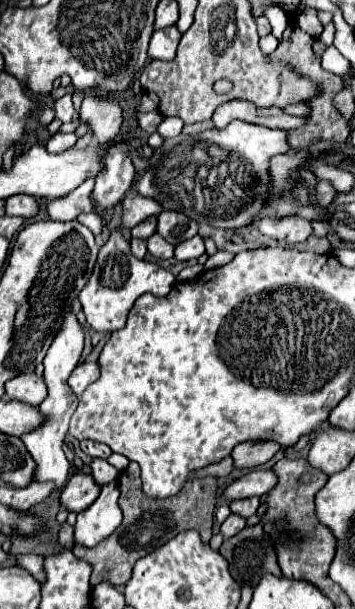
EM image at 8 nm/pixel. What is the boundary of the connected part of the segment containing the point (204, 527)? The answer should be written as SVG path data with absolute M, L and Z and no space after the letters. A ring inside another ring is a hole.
M129 463L125 471L119 473L119 507L123 511L123 521L111 533L111 537L103 539L103 543L97 543L95 547L81 547L75 545L73 553L93 565L91 585L97 585L101 581L111 581L113 585L121 587L129 581L133 565L139 557L143 557L147 551L155 549L157 545L163 545L165 541L173 539L179 531L195 529L201 535L203 543L209 543L211 539L211 527L213 527L213 511L215 511L215 499L217 499L217 483L215 477L195 479L183 485L183 489L177 495L171 495L167 499L151 499L141 489L141 477L139 477L139 465ZM137 525L137 529L129 529Z

